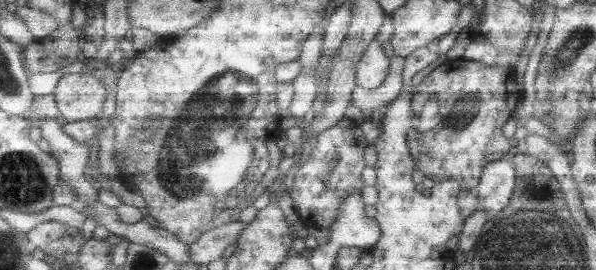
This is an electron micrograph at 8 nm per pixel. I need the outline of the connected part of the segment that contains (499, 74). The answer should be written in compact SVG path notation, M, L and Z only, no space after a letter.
M461 57L455 61L445 61L419 87L413 87L413 115L419 117L421 113L425 113L425 109L429 111L429 101L437 99L441 107L439 113L443 117L443 123L437 125L433 131L411 133L409 145L411 145L411 155L413 155L417 171L423 171L425 177L433 179L433 183L457 181L461 185L461 191L463 189L471 191L479 185L481 173L489 163L499 161L503 157L511 157L515 153L513 145L519 147L521 143L505 139L505 123L515 121L517 105L525 103L525 89L523 85L517 85L517 77L513 75L513 71L515 69L509 69L509 67L489 69L481 65L479 61L465 61L465 57Z

